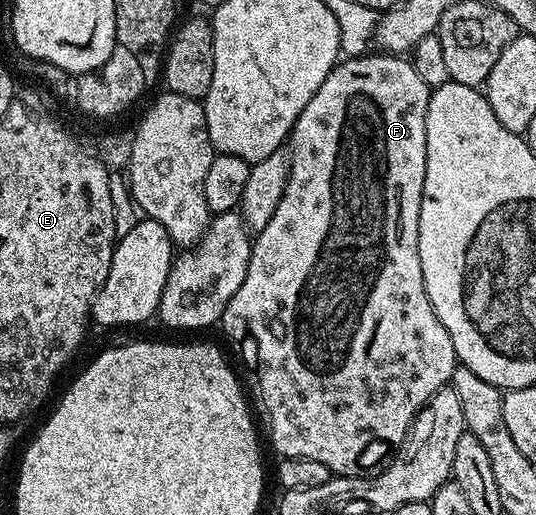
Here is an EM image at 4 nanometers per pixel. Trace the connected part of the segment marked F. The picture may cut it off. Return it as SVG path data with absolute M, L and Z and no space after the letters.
M369 52L360 58L346 57L344 60L338 61L333 71L327 76L327 80L323 80L323 84L319 84L319 92L315 92L315 96L311 96L307 108L303 108L303 112L299 112L299 116L295 120L289 156L291 168L289 169L287 188L283 192L283 200L279 200L279 208L275 208L275 216L271 216L267 228L263 228L252 239L253 251L247 264L247 276L243 276L243 284L239 284L239 292L235 292L235 296L231 296L227 308L221 314L220 325L225 326L226 332L241 345L242 356L257 362L257 386L261 389L261 402L265 405L266 416L269 417L269 438L273 441L274 448L278 450L278 455L281 458L319 460L319 464L327 464L330 475L333 476L363 478L372 475L378 468L384 467L393 457L397 447L403 444L417 414L427 404L427 400L431 400L431 396L435 396L435 392L444 390L450 385L453 371L459 365L455 344L451 344L451 336L447 336L447 328L443 328L443 324L439 320L439 316L435 314L435 308L427 296L427 288L423 282L423 264L419 264L419 208L421 207L423 180L427 168L427 108L429 107L430 93L431 88L427 84L423 84L423 80L419 80L419 72L415 72L413 63L408 57L394 56L388 52Z

